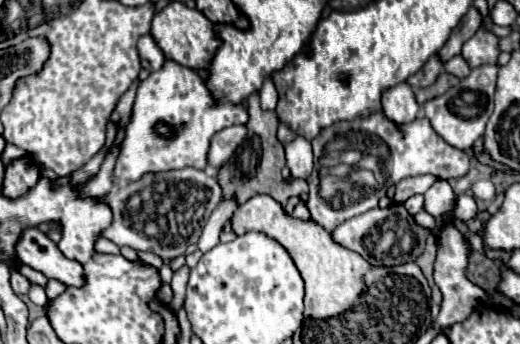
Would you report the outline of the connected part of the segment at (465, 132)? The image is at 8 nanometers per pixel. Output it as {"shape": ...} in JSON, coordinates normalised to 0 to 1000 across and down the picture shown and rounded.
{"shape":[[[927,189],[919,201],[908,201],[908,212],[873,259],[862,259],[854,276],[835,282],[815,299],[815,328],[827,346],[835,381],[865,422],[881,433],[900,433],[912,422],[919,398],[927,398],[935,352],[942,346],[942,328],[950,323],[950,247],[954,247],[954,189]]]}

